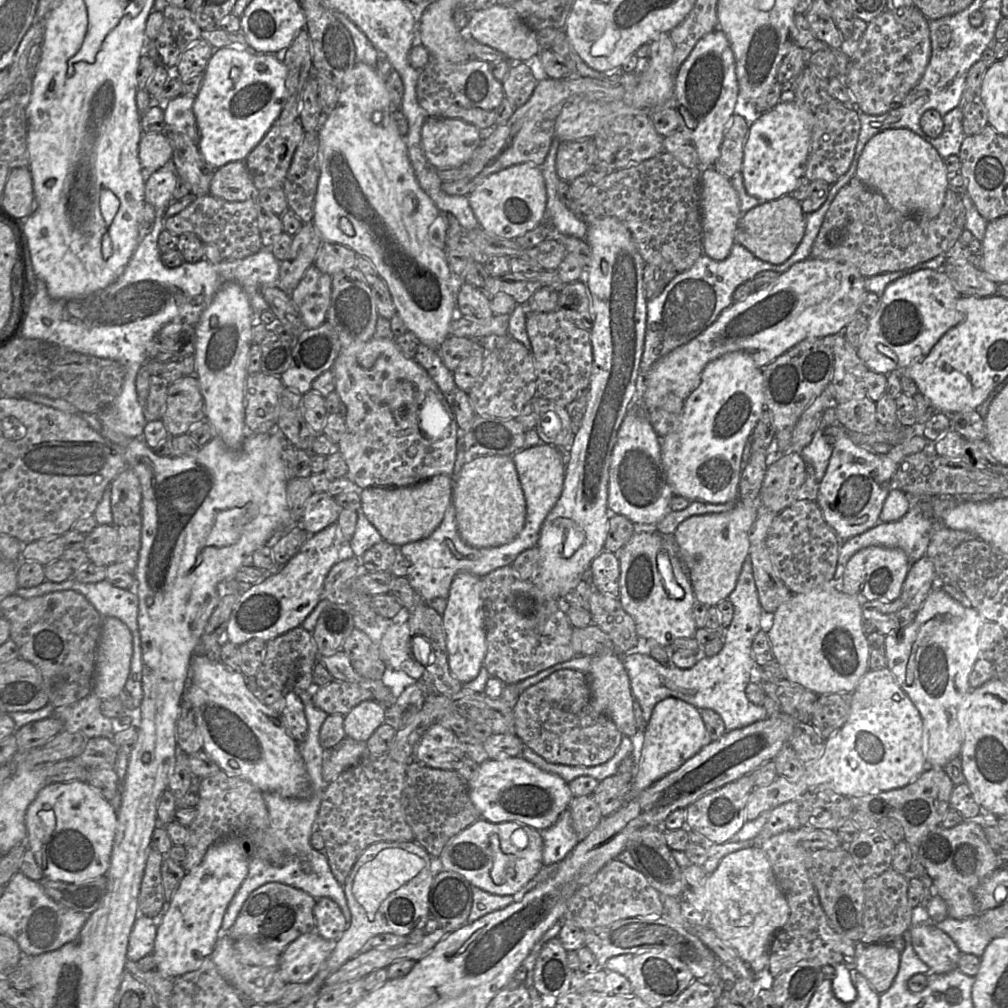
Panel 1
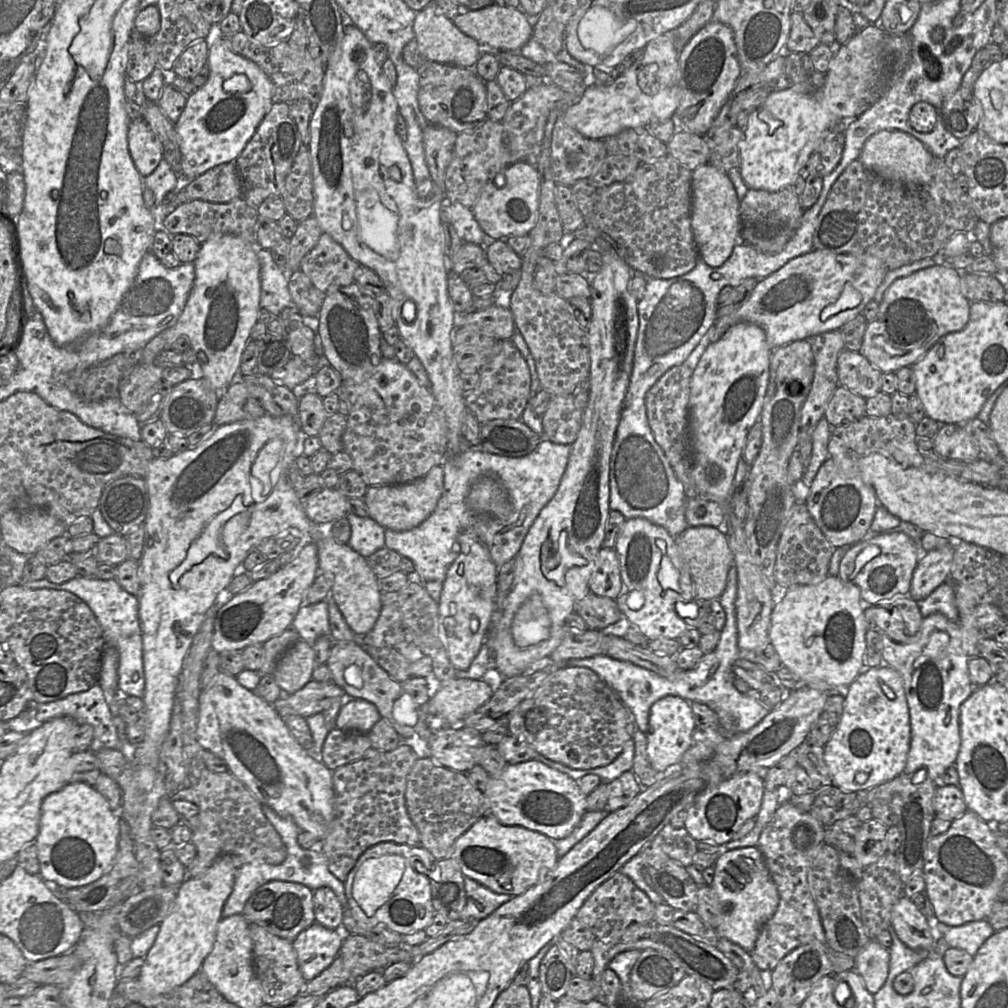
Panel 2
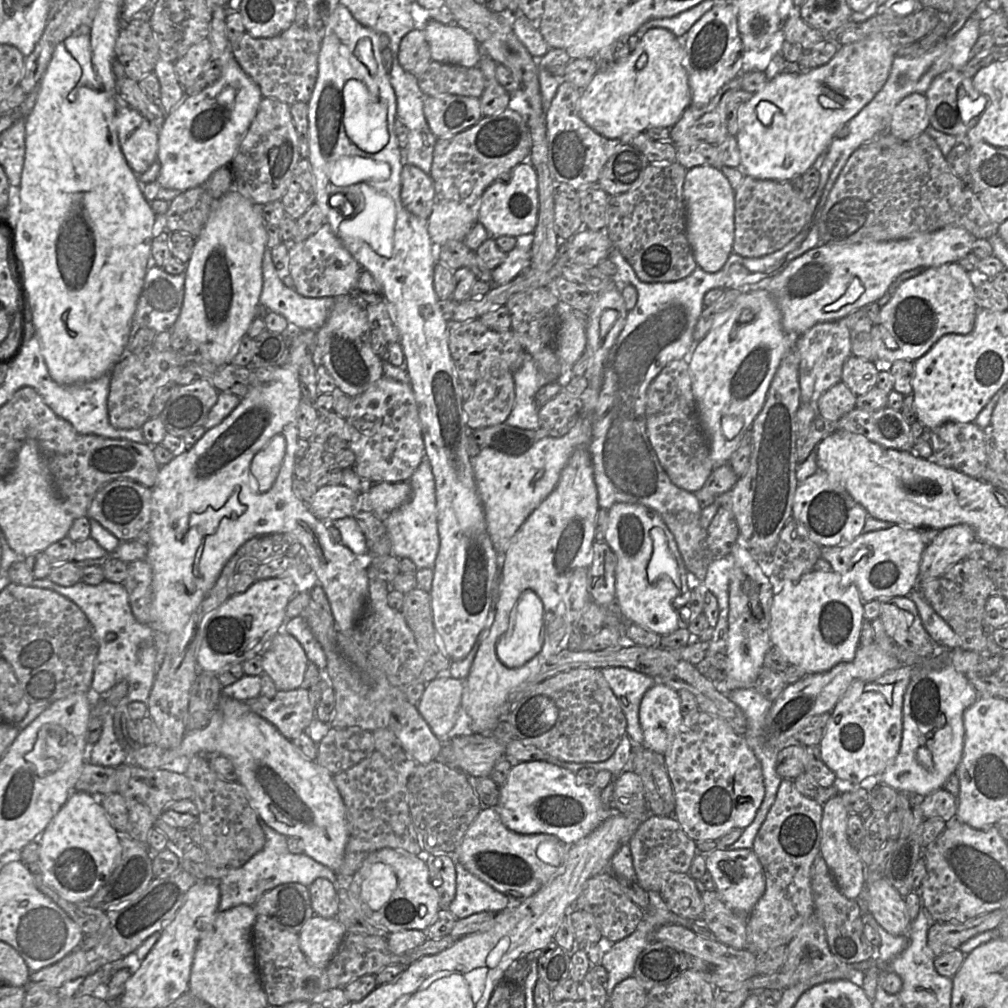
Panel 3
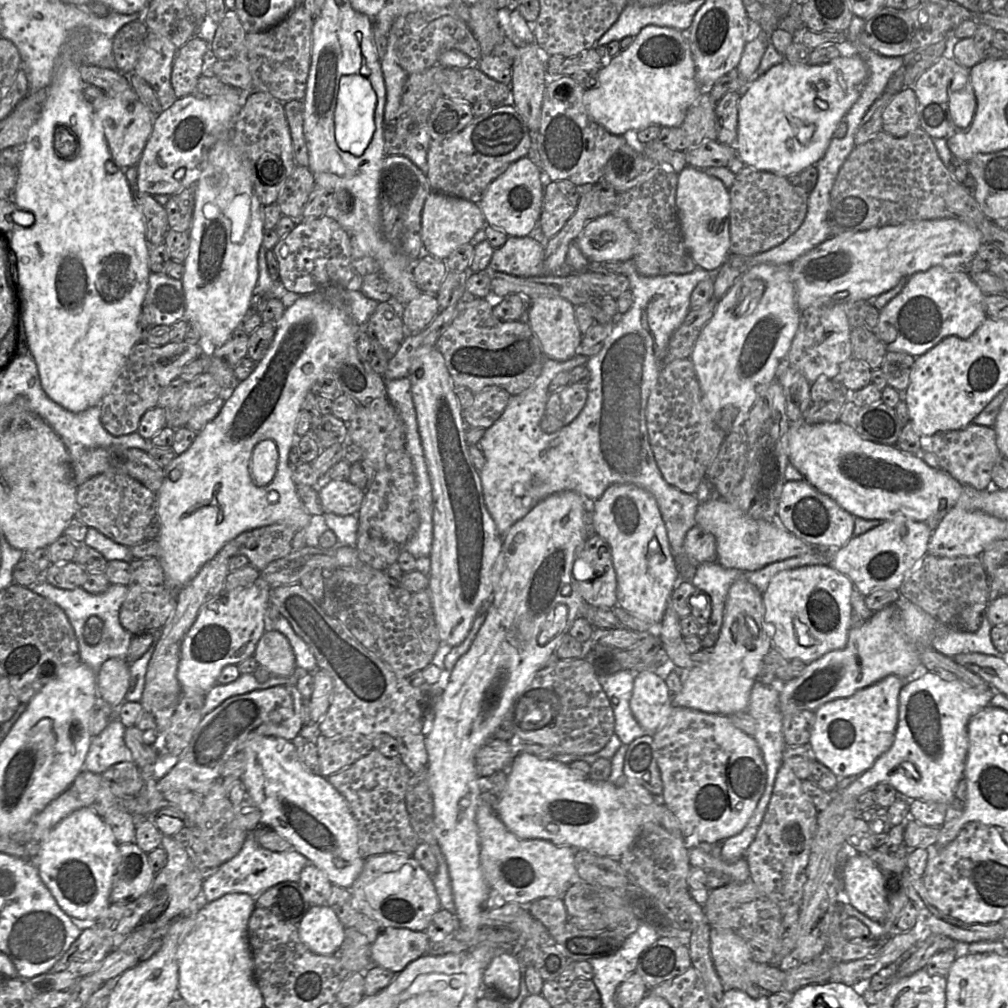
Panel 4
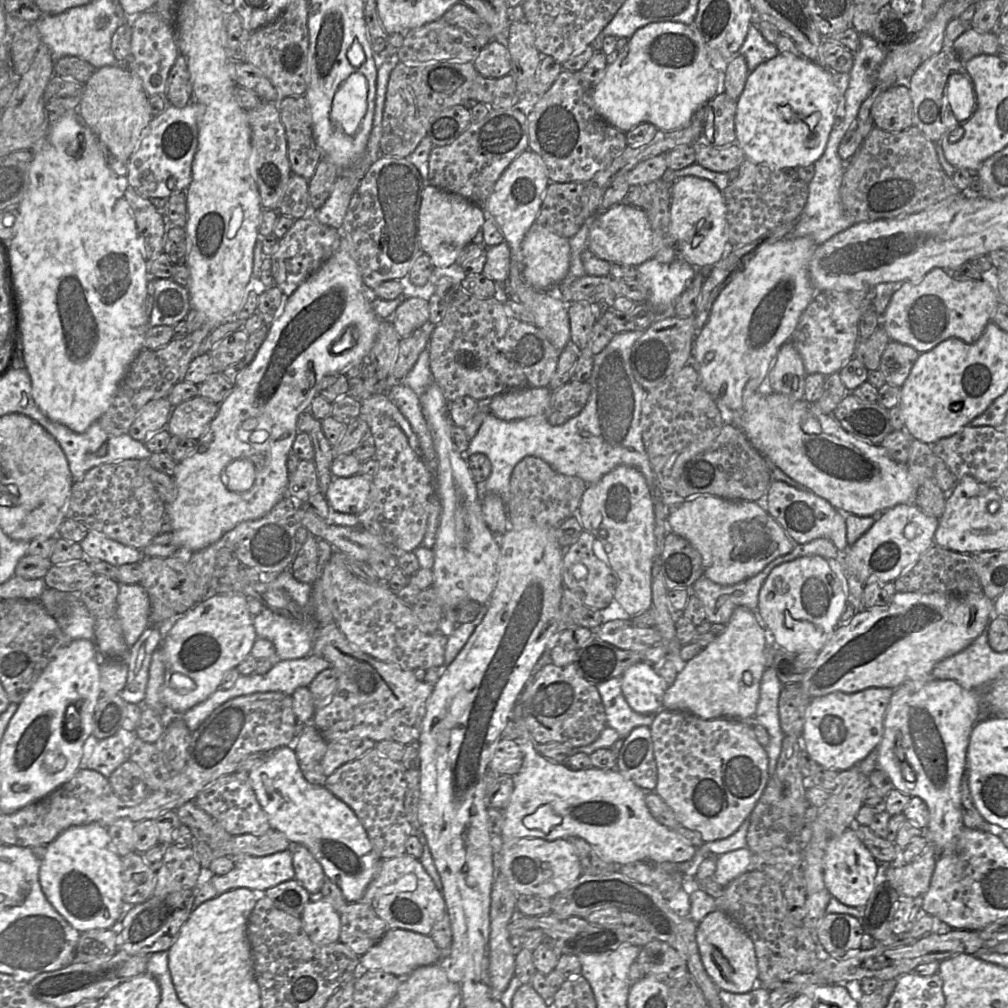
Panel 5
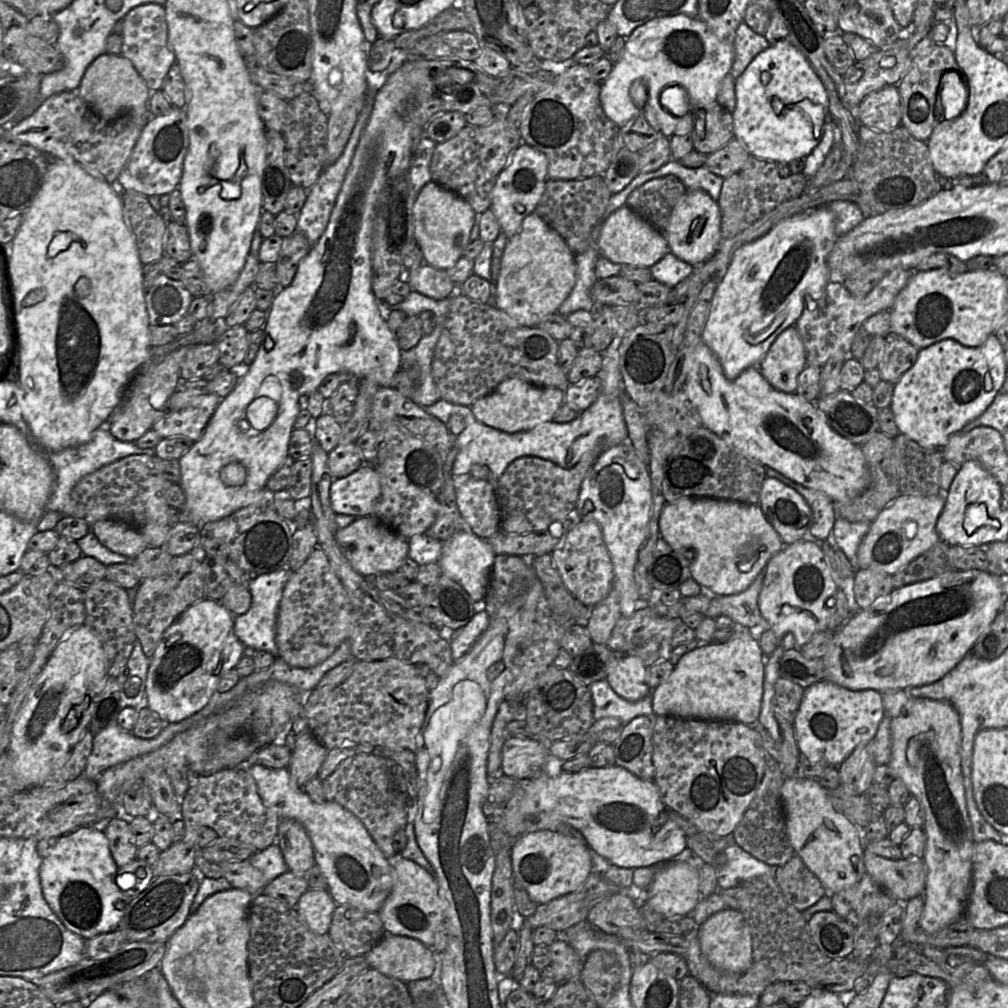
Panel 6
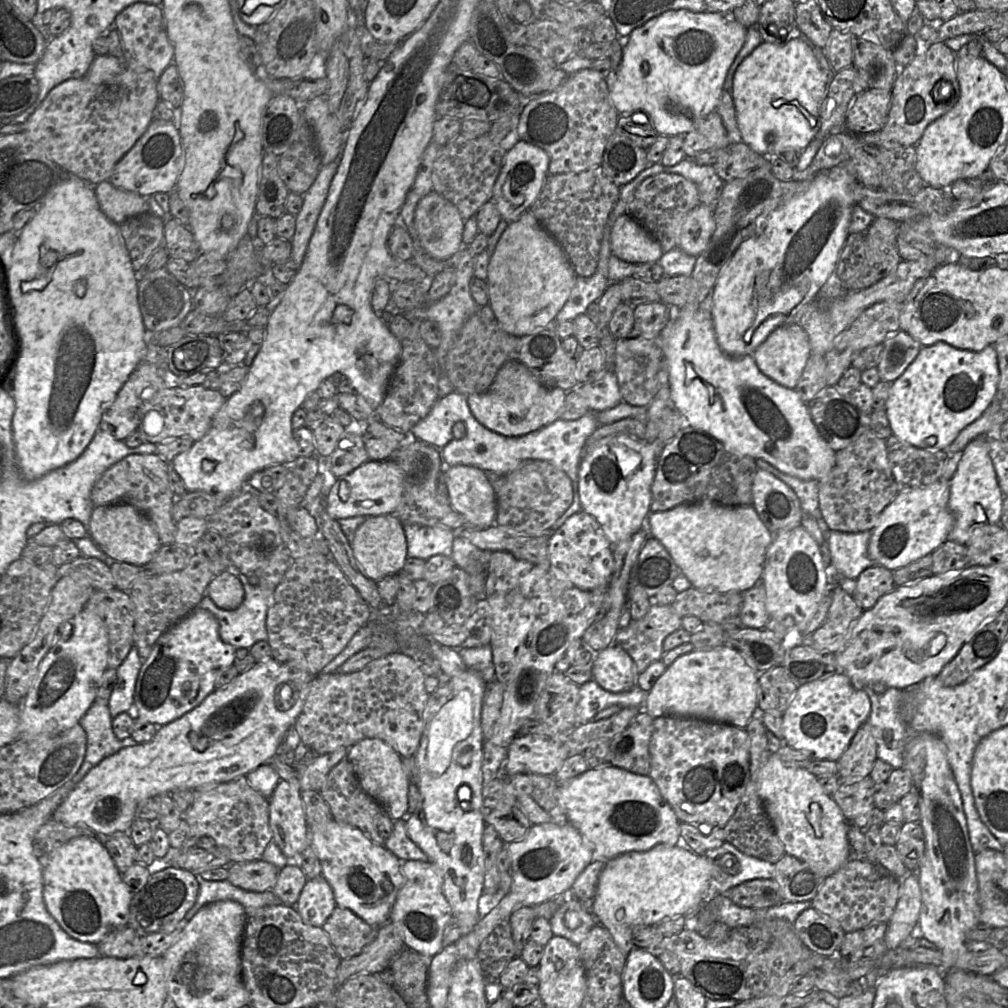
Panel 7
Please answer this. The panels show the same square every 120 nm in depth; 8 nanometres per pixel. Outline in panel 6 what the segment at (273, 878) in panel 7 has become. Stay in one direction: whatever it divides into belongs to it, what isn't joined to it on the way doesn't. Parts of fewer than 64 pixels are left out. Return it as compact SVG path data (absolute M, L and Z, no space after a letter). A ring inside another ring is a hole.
M248 860L241 862L223 862L218 864L224 877L232 888L249 892L253 897L261 894L268 884L260 870Z

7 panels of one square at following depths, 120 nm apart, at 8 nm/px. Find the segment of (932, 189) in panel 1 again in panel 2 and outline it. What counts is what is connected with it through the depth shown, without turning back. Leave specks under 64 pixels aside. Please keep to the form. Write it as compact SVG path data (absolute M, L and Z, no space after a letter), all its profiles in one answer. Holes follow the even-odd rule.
M883 130L865 142L858 159L864 167L886 180L902 184L924 184L930 181L933 158L933 154L914 136L898 130Z

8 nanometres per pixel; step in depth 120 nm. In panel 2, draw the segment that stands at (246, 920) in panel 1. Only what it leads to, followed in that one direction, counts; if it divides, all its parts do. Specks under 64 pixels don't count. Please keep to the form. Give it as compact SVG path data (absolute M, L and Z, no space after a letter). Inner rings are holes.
M270 881L253 892L242 915L249 924L258 924L276 936L293 941L300 932L315 922L313 892L300 883Z

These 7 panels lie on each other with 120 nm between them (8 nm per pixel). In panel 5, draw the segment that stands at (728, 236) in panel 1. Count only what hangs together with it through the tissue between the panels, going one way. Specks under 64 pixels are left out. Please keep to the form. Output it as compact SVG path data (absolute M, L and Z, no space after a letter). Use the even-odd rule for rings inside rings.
M695 176L677 179L671 185L670 235L679 257L699 269L710 269L728 250L727 208L724 194L712 182Z

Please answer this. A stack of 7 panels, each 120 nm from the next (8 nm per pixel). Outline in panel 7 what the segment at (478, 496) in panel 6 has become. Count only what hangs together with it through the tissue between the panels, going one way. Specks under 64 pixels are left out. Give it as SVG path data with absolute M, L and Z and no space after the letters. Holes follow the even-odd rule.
M455 465L443 470L449 502L472 526L491 527L496 516L496 494L483 470Z

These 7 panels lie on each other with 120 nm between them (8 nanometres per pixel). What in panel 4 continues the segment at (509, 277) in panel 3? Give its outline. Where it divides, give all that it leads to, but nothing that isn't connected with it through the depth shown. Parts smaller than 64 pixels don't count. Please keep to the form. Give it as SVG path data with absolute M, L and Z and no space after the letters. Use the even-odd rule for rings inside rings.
M531 237L507 238L505 244L494 250L488 269L496 272L503 272L518 277L540 277L544 273L544 243L540 243Z

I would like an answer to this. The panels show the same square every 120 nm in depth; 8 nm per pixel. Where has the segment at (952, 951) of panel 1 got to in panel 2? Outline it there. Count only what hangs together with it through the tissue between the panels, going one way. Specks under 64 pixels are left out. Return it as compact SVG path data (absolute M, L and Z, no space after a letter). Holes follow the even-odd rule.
M901 897L894 905L891 913L891 928L895 931L897 937L911 949L923 949L931 952L938 950L936 932L931 930L926 917L910 898Z

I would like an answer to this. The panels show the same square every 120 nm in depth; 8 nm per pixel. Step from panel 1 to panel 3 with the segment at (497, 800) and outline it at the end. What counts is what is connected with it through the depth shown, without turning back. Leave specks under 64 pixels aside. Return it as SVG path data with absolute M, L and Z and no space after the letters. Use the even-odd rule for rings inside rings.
M543 760L522 762L513 765L506 783L500 787L500 799L497 805L504 825L517 834L549 834L566 845L572 846L594 831L603 821L614 813L601 801L595 785L588 785L576 773L550 764Z

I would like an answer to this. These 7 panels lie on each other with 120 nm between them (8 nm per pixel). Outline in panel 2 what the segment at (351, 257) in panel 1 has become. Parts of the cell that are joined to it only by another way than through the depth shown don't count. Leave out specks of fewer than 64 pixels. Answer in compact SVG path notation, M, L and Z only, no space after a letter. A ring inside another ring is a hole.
M323 232L317 244L301 260L299 269L318 290L326 293L330 288L352 284L359 265L339 243Z

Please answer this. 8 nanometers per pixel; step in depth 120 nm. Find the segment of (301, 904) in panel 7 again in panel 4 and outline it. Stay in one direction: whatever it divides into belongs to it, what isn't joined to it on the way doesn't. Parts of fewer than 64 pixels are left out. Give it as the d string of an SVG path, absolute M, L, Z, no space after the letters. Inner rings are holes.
M311 905L298 929L303 943L320 955L334 955L345 939L346 928L328 905Z

